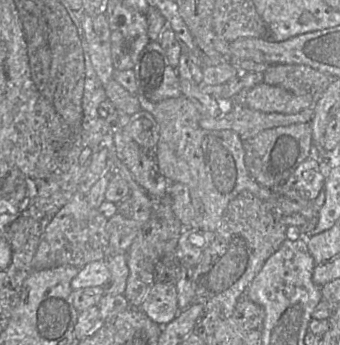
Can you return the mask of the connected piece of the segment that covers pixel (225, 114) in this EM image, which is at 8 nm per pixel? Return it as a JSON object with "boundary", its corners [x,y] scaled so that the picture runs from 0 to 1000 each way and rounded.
{"boundary":[[[674,301],[656,322],[624,342],[594,342],[588,365],[609,377],[679,377],[712,403],[741,403],[765,383],[850,359],[912,357],[921,310],[868,330],[776,328],[735,316],[721,304]]]}

